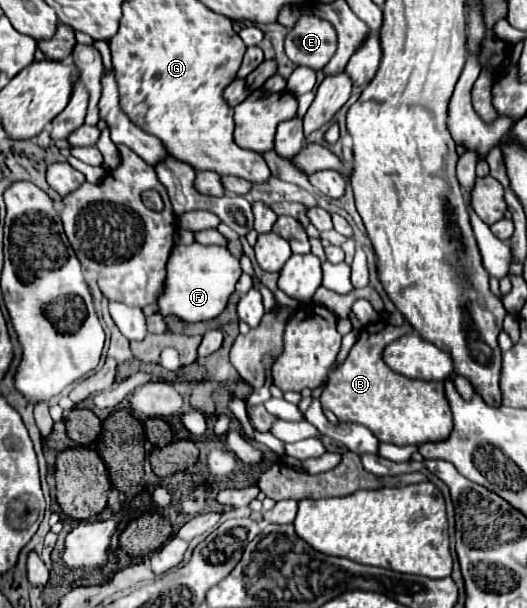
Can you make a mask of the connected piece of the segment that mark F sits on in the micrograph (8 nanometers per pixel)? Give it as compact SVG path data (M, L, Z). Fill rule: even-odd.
M176 245L172 249L168 261L168 277L166 291L158 299L158 307L162 315L176 315L184 321L208 321L218 317L226 305L228 297L234 293L234 285L240 279L242 269L238 259L226 249L218 245Z

